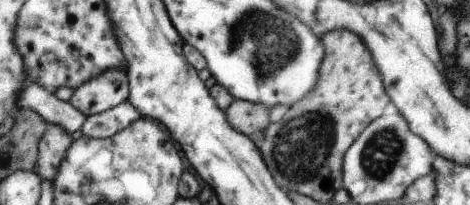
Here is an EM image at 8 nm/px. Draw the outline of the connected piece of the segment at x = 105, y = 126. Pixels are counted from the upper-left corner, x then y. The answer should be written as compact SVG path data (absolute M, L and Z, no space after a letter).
M123 102L98 114L86 116L82 123L82 136L86 138L108 138L141 118L130 103Z

